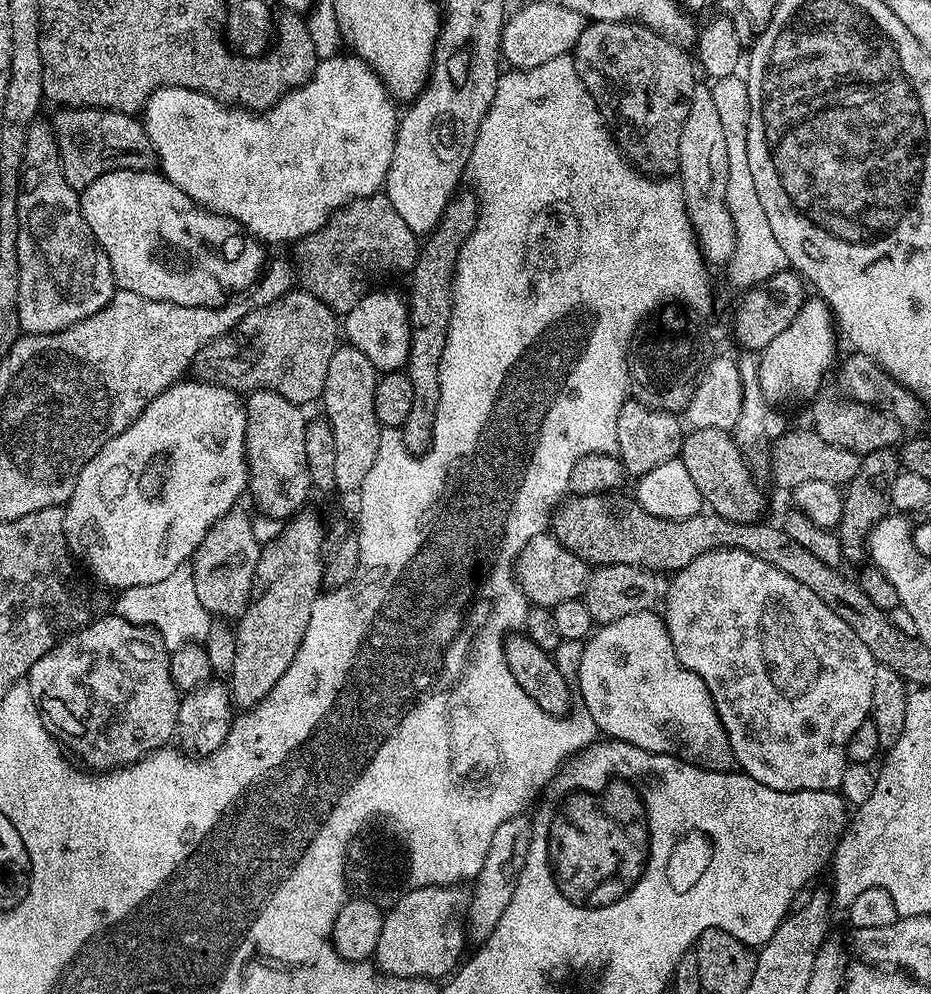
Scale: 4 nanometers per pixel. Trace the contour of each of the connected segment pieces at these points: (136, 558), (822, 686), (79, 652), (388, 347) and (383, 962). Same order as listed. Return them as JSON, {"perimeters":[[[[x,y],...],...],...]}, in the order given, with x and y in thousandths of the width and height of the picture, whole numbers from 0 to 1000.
{"perimeters":[[[[227,384],[214,385],[199,388],[198,402],[189,395],[189,392],[172,395],[168,401],[156,408],[150,419],[143,424],[134,435],[115,443],[96,461],[95,466],[86,475],[86,480],[82,482],[77,500],[74,501],[71,508],[72,522],[74,524],[83,523],[86,526],[87,533],[95,535],[90,539],[91,545],[96,547],[95,563],[103,571],[116,567],[116,576],[113,577],[112,584],[118,591],[125,592],[124,594],[157,590],[161,586],[174,586],[174,581],[178,581],[178,577],[187,577],[187,573],[194,570],[215,548],[219,534],[222,533],[224,527],[230,526],[235,519],[241,519],[255,510],[257,503],[253,502],[261,495],[263,498],[266,491],[266,464],[262,457],[262,434],[266,432],[267,420],[264,418],[263,407],[250,391]]],[[[770,549],[753,555],[736,571],[729,572],[721,584],[722,589],[718,592],[718,614],[712,616],[711,623],[718,630],[718,637],[731,670],[750,678],[750,682],[758,686],[773,729],[782,739],[786,763],[794,776],[831,795],[841,797],[887,797],[901,794],[909,772],[909,754],[913,738],[917,738],[917,734],[922,734],[922,730],[926,730],[926,726],[933,723],[934,694],[942,666],[926,643],[922,642],[917,634],[897,617],[896,613],[883,602],[879,602],[874,593],[869,592],[865,585],[854,584],[847,575],[834,571],[818,560],[811,559],[798,551]]],[[[127,619],[100,622],[89,632],[74,636],[54,655],[32,670],[28,687],[50,731],[66,741],[74,740],[90,753],[104,753],[125,771],[145,767],[175,752],[190,735],[195,697],[183,678],[182,653],[163,632],[142,628]]],[[[401,292],[380,308],[368,319],[367,334],[373,345],[378,346],[397,360],[397,364],[409,375],[424,375],[438,365],[438,356],[443,349],[443,327],[440,325],[440,310],[425,294],[407,294]]],[[[478,892],[443,893],[433,898],[436,907],[424,906],[427,911],[425,920],[420,912],[416,914],[412,923],[415,936],[410,936],[410,948],[404,949],[402,959],[403,969],[411,979],[418,983],[472,984],[481,973],[487,973],[485,962],[481,959],[480,938],[481,929],[494,909],[494,901],[483,896],[488,895]]]]}

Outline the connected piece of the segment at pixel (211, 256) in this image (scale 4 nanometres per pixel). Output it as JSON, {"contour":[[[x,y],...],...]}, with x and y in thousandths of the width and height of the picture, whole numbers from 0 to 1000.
{"contour":[[[124,169],[120,173],[112,173],[104,181],[97,183],[95,189],[89,190],[86,199],[86,210],[92,227],[99,232],[99,238],[103,240],[107,251],[116,258],[124,289],[132,292],[135,288],[144,288],[140,286],[140,280],[148,282],[150,276],[157,276],[172,284],[172,288],[178,288],[178,292],[186,295],[185,300],[195,300],[195,304],[226,304],[226,300],[234,296],[241,290],[241,286],[249,288],[249,284],[258,284],[258,280],[260,284],[264,284],[269,274],[269,268],[264,268],[266,262],[262,262],[258,270],[260,278],[256,278],[253,258],[262,254],[260,245],[273,243],[276,238],[267,235],[246,217],[238,217],[235,213],[226,213],[222,209],[215,208],[194,189],[182,184],[175,176],[166,177],[163,173],[150,172]]]}

